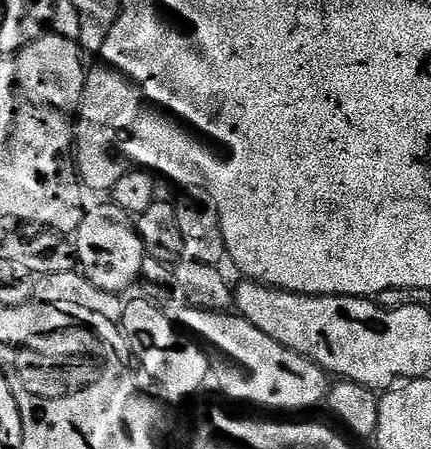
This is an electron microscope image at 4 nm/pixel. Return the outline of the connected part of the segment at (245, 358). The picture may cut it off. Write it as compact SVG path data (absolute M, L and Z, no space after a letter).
M175 304L169 317L180 330L198 340L209 351L213 378L231 398L256 402L259 406L280 406L283 410L303 410L322 403L329 393L329 375L307 358L269 340L261 328L253 328L235 312L202 310L196 306Z

